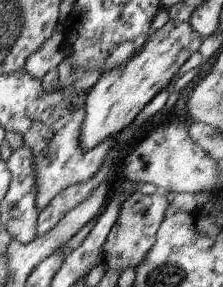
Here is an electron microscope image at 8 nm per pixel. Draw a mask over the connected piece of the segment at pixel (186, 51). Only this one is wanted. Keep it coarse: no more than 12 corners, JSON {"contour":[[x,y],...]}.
{"contour":[[169,18],[89,89],[86,150],[124,132],[200,47]]}

